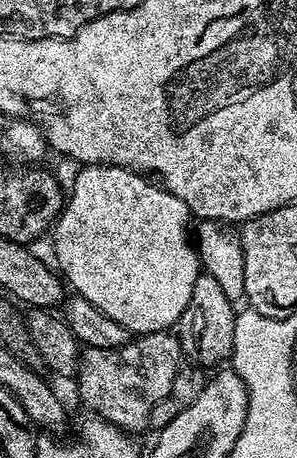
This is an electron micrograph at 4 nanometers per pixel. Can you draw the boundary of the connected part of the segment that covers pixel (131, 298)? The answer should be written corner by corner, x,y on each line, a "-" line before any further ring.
91,163
79,171
82,172
75,177
74,188
71,191
69,188
62,214
52,228
57,270
61,278
69,286
71,283
77,294
92,301
96,309
112,317
112,321
120,321
120,325
135,336
170,331
184,309
188,309
192,285
196,285
196,277
200,273
195,244
190,235
186,236
186,226
192,223
188,205
145,174
129,171
126,167

